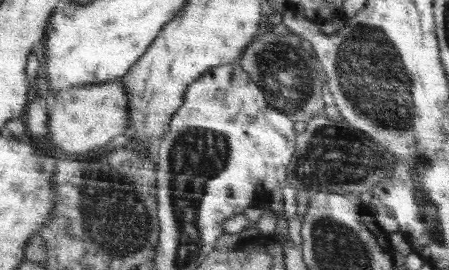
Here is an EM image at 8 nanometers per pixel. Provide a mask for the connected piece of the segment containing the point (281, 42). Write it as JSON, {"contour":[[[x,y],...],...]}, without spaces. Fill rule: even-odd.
{"contour":[[[272,32],[262,34],[258,40],[250,44],[250,48],[242,54],[242,68],[250,74],[250,78],[264,90],[268,102],[286,112],[306,112],[314,116],[292,116],[296,122],[310,122],[318,114],[322,114],[326,106],[322,82],[320,82],[320,60],[302,48],[304,36],[274,36]]]}

